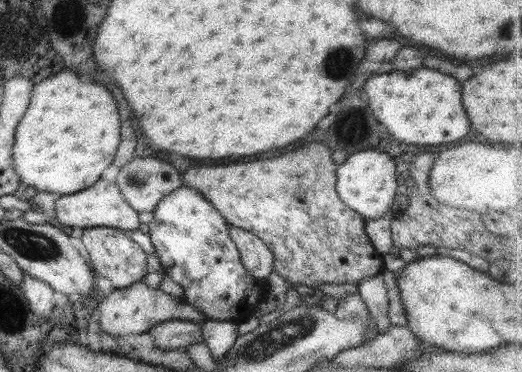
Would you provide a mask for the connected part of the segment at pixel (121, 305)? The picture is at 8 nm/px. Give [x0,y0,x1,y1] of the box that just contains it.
[92,281,207,338]

